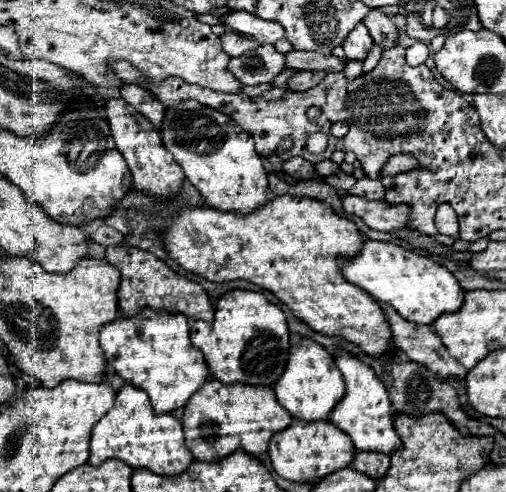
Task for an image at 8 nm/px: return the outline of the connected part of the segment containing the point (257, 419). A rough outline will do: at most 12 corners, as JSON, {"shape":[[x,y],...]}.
{"shape":[[208,379],[184,405],[198,461],[260,455],[292,423],[272,387]]}

